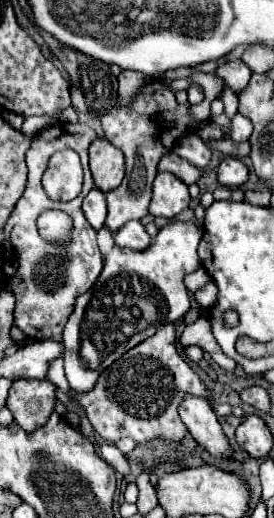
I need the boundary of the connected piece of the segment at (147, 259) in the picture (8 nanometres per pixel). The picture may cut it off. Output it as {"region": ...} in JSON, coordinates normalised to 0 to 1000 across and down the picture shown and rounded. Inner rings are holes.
{"region":[[[726,394],[712,402],[712,425],[617,429],[551,463],[536,483],[493,486],[493,483],[420,475],[383,494],[383,517],[376,517],[361,541],[347,544],[347,556],[332,556],[332,564],[310,564],[303,571],[288,571],[274,598],[252,610],[252,622],[230,637],[237,726],[252,734],[252,749],[274,761],[339,753],[347,734],[391,707],[405,707],[427,691],[442,691],[449,680],[493,672],[500,664],[515,664],[522,656],[558,649],[558,641],[573,641],[558,614],[602,614],[602,606],[609,606],[609,625],[631,625],[661,610],[682,606],[690,564],[668,548],[668,537],[734,517],[734,502],[719,494],[719,475],[741,456],[741,421],[748,421],[748,402]],[[303,653],[361,653],[361,664],[383,656],[420,656],[420,664],[449,664],[449,668],[434,668],[405,683],[376,687],[369,703],[339,714],[339,710],[325,710],[318,695],[296,687]]]}

